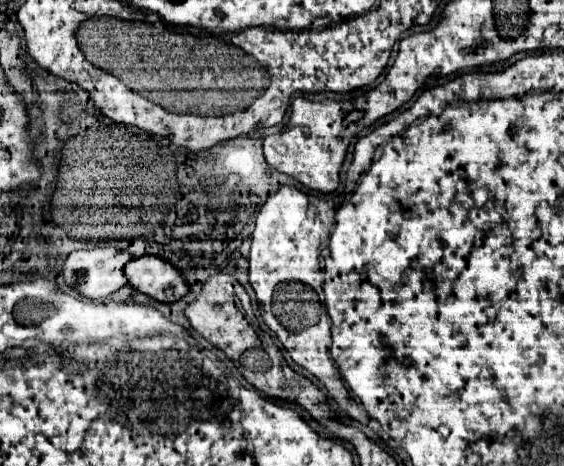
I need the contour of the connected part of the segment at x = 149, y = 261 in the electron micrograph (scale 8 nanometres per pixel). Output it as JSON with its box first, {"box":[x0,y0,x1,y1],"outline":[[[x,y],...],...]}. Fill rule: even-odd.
{"box":[126,256,190,302],"outline":[[[140,256],[126,266],[132,288],[156,298],[158,302],[178,302],[190,292],[186,278],[160,256]]]}

